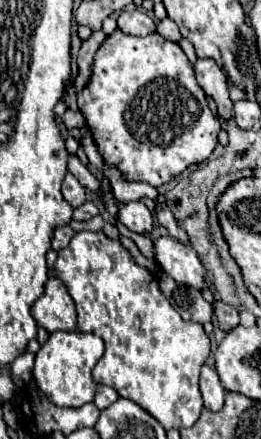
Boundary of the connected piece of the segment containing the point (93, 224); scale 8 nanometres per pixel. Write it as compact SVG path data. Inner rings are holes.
M94 216L94 218L88 220L88 222L76 222L76 220L72 220L70 226L72 226L76 232L80 232L80 230L96 230L96 232L100 232L102 226L104 226L104 220L102 220L100 216Z

